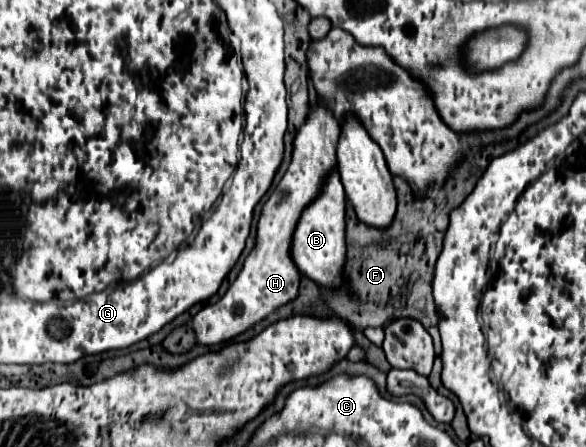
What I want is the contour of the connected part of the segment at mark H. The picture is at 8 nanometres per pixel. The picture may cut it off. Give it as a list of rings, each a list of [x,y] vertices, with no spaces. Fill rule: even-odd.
[[[318,103],[314,111],[308,111],[308,119],[294,139],[292,163],[262,209],[258,221],[258,239],[254,249],[246,257],[242,271],[218,303],[204,307],[194,317],[194,331],[198,343],[216,345],[222,341],[230,341],[232,337],[244,333],[246,329],[266,319],[278,307],[298,297],[300,271],[290,257],[292,233],[306,205],[310,205],[322,193],[322,181],[326,181],[326,177],[336,169],[338,137],[340,125],[334,121],[332,113],[324,109],[322,103]]]

